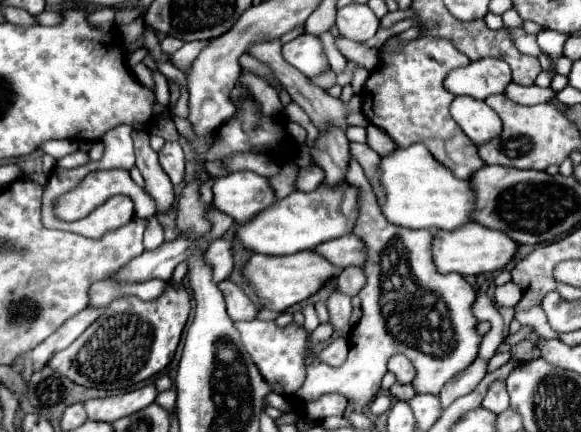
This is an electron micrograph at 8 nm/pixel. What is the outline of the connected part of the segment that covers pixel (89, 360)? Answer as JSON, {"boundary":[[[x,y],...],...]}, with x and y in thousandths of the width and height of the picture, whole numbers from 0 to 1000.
{"boundary":[[[296,648],[286,653],[286,671],[269,694],[248,699],[234,685],[207,685],[193,694],[172,736],[165,736],[114,810],[90,824],[83,843],[141,894],[179,903],[231,898],[238,884],[255,880],[293,843],[327,708],[324,671],[317,662],[299,662]]]}

